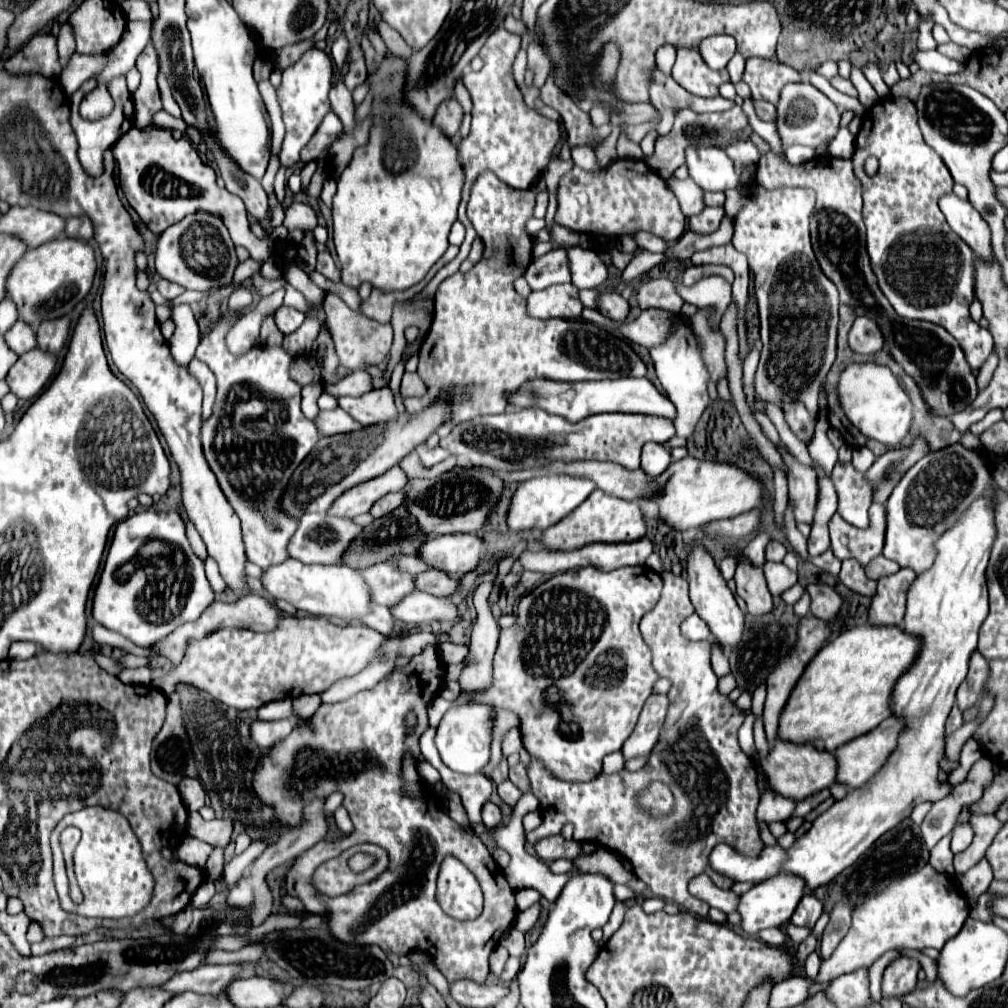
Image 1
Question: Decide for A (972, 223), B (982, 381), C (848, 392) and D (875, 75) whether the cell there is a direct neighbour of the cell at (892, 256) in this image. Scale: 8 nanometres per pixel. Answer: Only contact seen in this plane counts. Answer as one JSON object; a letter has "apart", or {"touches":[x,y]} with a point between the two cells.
{"A":{"touches":[950,226]},"B":{"touches":[986,359]},"C":"apart","D":{"touches":[885,96]}}

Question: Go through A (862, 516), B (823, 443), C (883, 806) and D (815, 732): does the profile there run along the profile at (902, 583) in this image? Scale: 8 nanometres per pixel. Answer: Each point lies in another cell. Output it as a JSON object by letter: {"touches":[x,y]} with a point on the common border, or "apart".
{"A":"apart","B":"apart","C":{"touches":[906,599]},"D":{"touches":[883,625]}}

